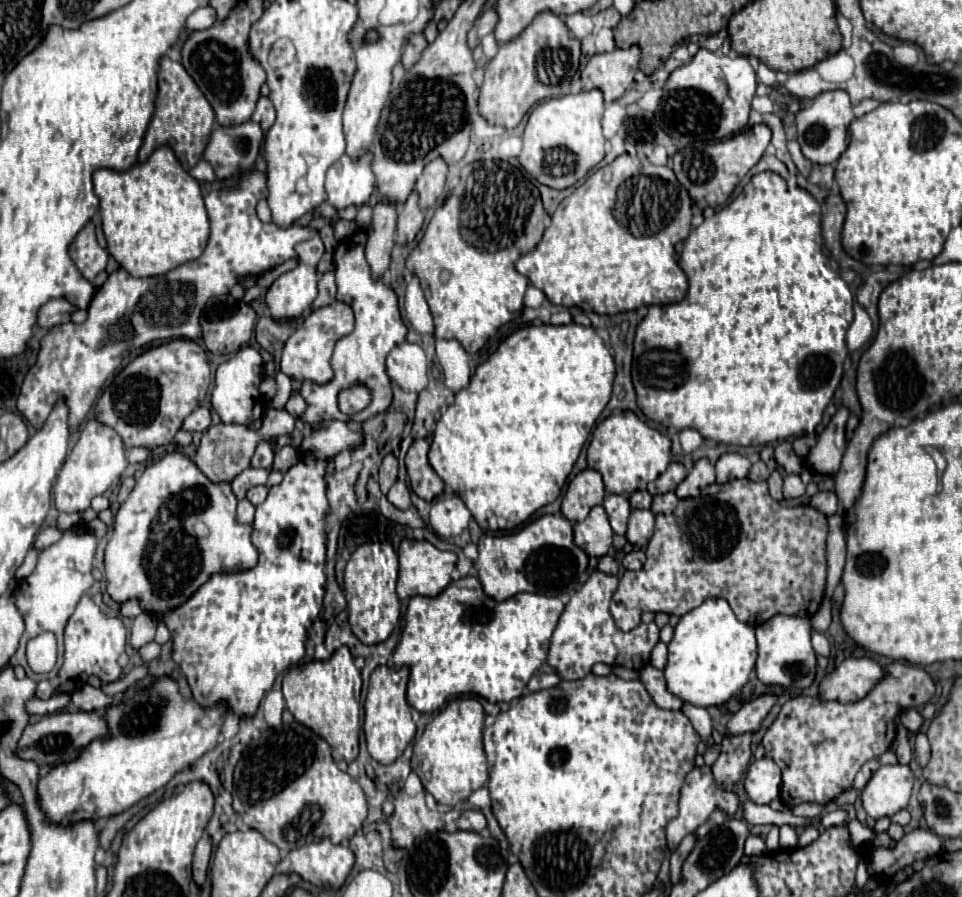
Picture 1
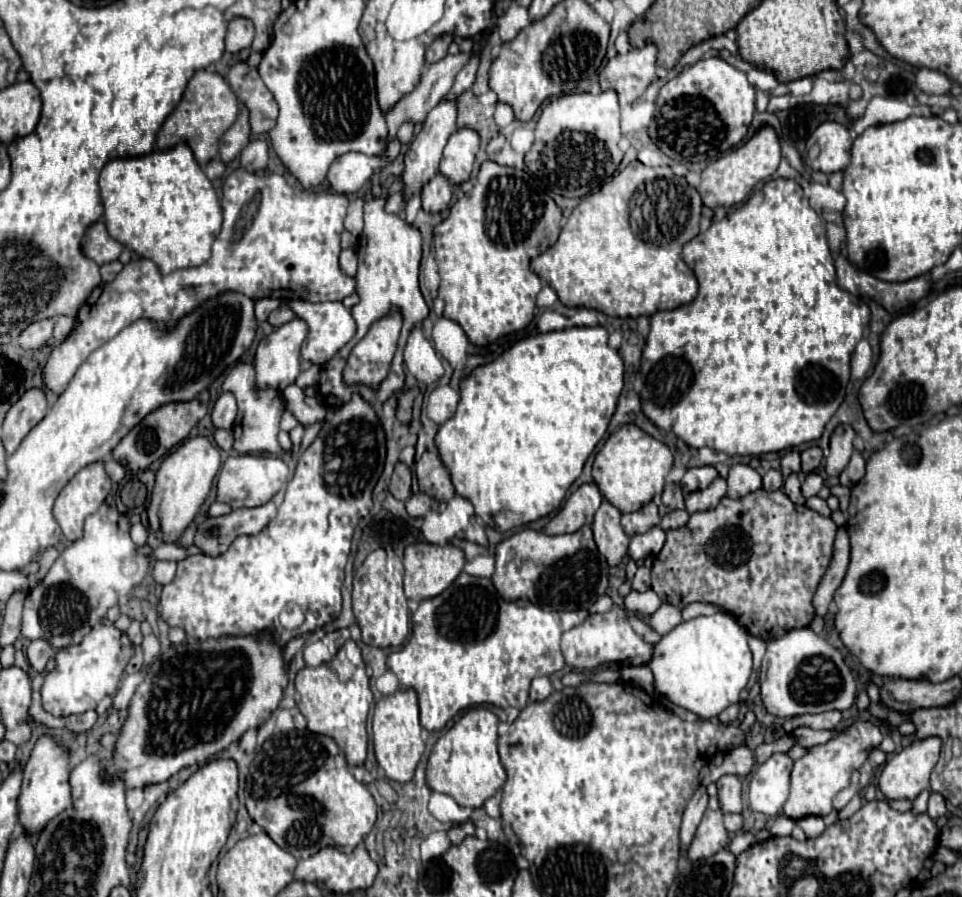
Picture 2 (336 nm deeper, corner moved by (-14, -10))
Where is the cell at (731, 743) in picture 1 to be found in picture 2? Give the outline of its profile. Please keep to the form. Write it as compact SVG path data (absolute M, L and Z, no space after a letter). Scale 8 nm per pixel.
M724 815L724 825L726 825L728 833L738 833L738 831L742 831L744 817L742 815Z

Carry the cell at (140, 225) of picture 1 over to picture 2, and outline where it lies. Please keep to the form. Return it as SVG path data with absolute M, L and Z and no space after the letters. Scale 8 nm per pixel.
M186 143L170 151L110 161L100 172L100 196L110 237L154 261L160 273L196 267L210 257L210 247L222 225L222 207Z

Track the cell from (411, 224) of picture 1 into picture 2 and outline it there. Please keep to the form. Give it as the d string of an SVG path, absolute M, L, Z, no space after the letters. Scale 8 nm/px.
M440 173L422 189L422 209L426 213L440 213L448 209L450 199L452 199L452 185Z

